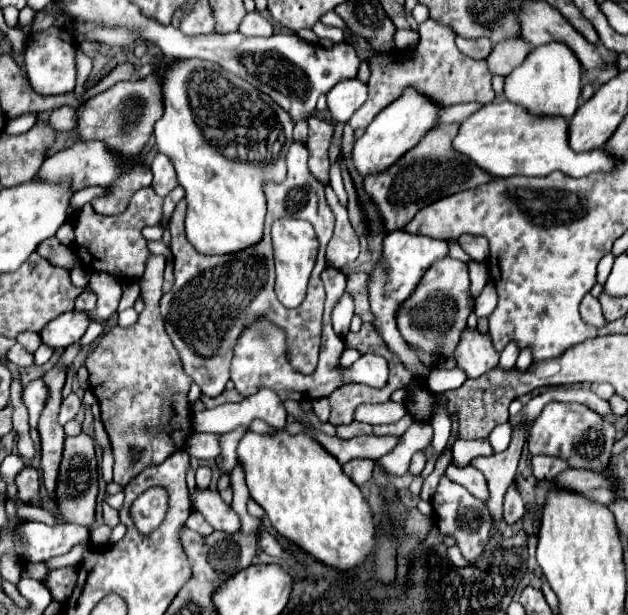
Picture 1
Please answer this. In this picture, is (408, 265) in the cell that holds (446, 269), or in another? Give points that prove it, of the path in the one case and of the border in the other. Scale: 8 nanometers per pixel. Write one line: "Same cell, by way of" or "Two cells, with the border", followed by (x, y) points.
Two cells, with the border (408, 343), (401, 336), (395, 322), (398, 307), (419, 287), (427, 270), (448, 255)

